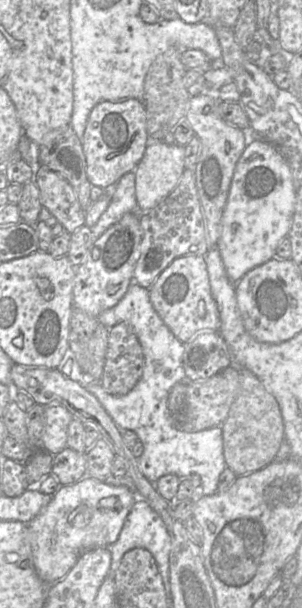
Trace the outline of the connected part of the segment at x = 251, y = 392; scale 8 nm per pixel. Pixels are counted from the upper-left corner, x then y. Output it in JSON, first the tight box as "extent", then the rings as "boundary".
{"extent":[222,368,284,476],"boundary":[[[239,368],[240,390],[222,423],[226,467],[236,476],[255,472],[275,459],[284,439],[284,423],[275,397],[251,371]]]}

